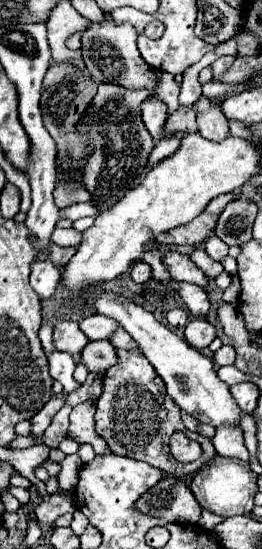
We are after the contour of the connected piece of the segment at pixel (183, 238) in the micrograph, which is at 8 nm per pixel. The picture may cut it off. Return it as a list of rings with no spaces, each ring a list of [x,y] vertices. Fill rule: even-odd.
[[[232,193],[218,195],[216,199],[212,199],[204,207],[204,211],[196,219],[192,219],[186,225],[180,225],[180,227],[175,227],[174,229],[161,233],[156,238],[156,243],[164,246],[198,246],[200,243],[204,243],[214,233],[220,213],[232,201],[234,201],[234,195]]]

